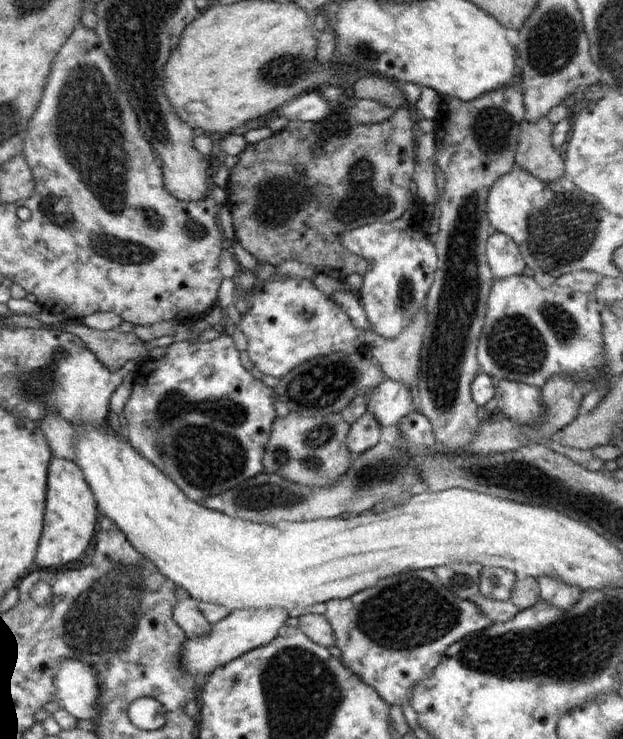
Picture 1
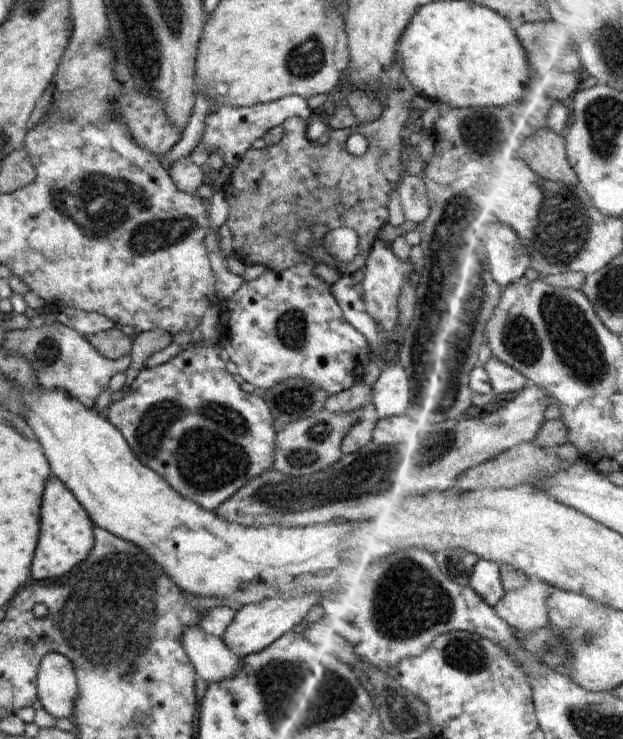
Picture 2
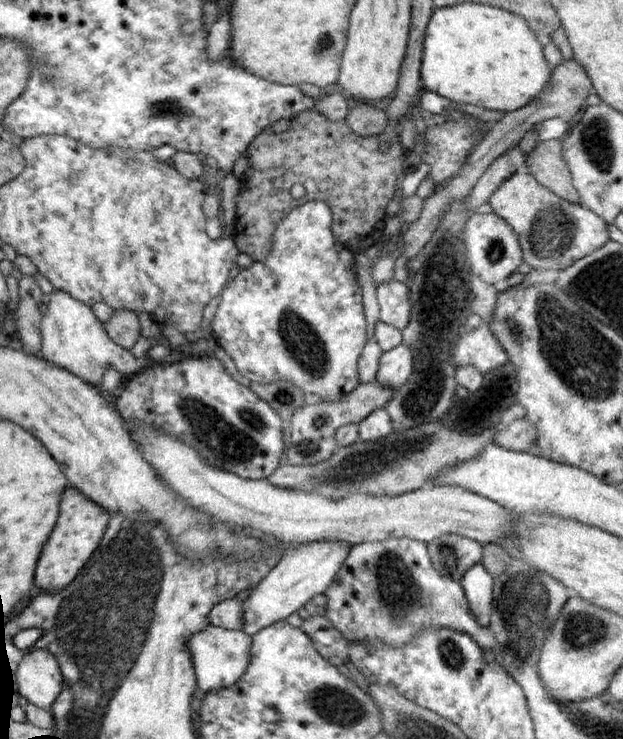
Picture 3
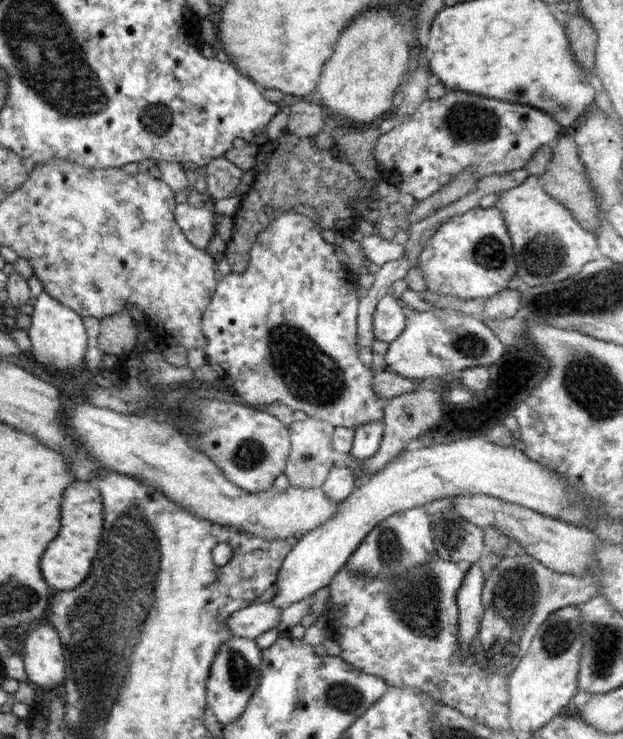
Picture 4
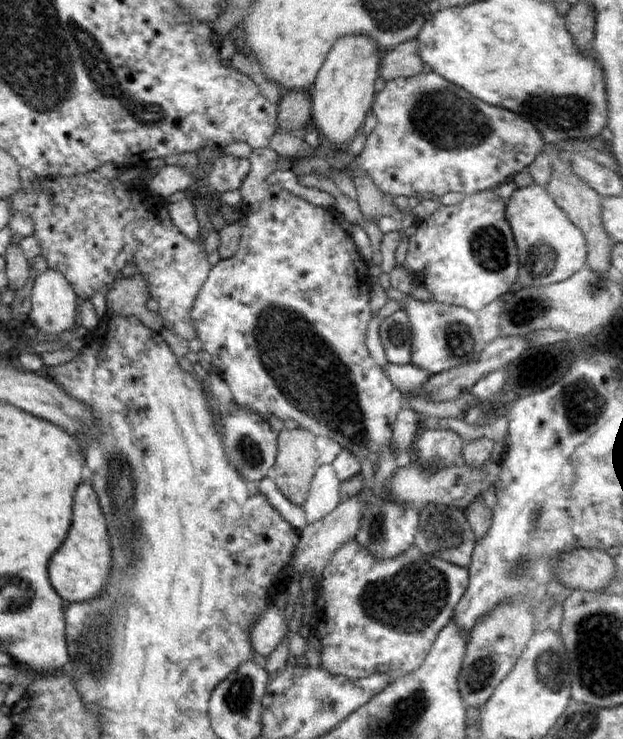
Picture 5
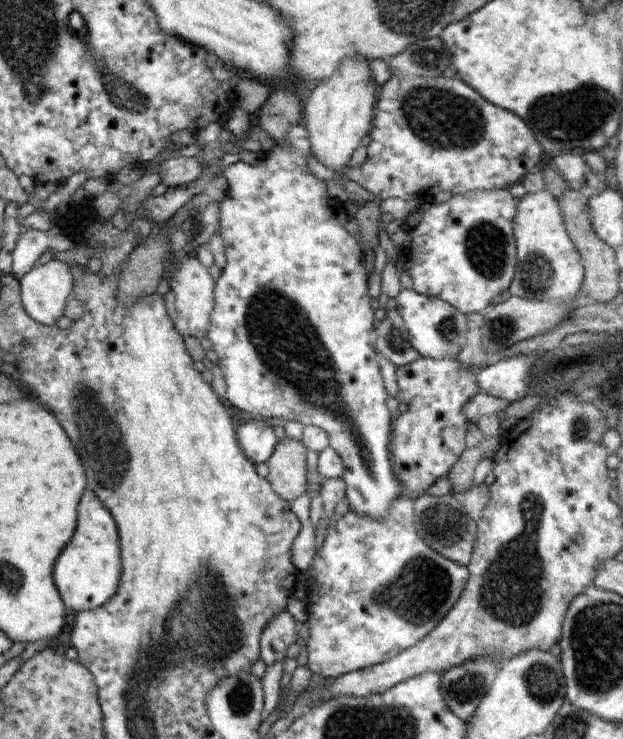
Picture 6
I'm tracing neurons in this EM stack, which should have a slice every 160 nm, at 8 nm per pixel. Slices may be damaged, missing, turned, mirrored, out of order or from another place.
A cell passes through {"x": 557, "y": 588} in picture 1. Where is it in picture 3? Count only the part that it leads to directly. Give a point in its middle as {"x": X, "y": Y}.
{"x": 578, "y": 662}

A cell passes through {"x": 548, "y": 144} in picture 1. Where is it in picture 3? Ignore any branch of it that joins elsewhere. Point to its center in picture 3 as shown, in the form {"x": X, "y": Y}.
{"x": 546, "y": 163}

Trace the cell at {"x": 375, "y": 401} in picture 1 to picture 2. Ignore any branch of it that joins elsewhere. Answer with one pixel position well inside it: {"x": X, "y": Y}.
{"x": 391, "y": 394}

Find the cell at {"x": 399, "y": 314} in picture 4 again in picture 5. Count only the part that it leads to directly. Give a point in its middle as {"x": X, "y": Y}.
{"x": 396, "y": 330}

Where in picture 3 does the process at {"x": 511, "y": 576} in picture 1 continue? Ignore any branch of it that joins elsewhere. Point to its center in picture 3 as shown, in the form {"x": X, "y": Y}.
{"x": 477, "y": 584}

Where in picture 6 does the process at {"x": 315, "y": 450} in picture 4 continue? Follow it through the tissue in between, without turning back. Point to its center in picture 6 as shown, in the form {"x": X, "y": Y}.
{"x": 287, "y": 476}

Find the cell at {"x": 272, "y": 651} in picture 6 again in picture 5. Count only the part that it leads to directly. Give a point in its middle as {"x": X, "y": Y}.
{"x": 268, "y": 633}

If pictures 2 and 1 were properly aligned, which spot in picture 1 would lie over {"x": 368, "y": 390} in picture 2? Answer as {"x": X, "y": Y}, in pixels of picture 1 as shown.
{"x": 377, "y": 387}

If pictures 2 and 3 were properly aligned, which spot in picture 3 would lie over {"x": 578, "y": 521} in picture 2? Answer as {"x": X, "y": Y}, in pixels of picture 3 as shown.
{"x": 577, "y": 520}

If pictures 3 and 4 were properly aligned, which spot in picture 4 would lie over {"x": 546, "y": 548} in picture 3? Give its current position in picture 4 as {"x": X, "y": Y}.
{"x": 549, "y": 545}

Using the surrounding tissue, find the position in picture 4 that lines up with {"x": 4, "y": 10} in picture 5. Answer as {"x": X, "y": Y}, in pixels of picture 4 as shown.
{"x": 8, "y": 10}

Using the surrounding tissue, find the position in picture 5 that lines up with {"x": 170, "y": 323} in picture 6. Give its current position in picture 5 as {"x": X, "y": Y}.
{"x": 167, "y": 321}

